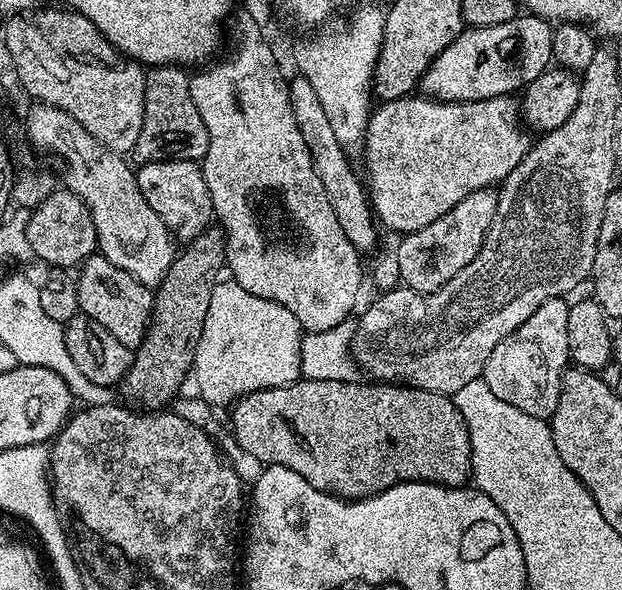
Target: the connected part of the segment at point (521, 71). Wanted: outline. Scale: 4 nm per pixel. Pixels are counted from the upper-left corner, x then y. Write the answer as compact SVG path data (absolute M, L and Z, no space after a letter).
M514 16L506 24L494 24L494 28L461 30L430 64L420 79L419 89L438 102L477 102L523 91L542 71L549 69L553 32L545 19L523 17Z

